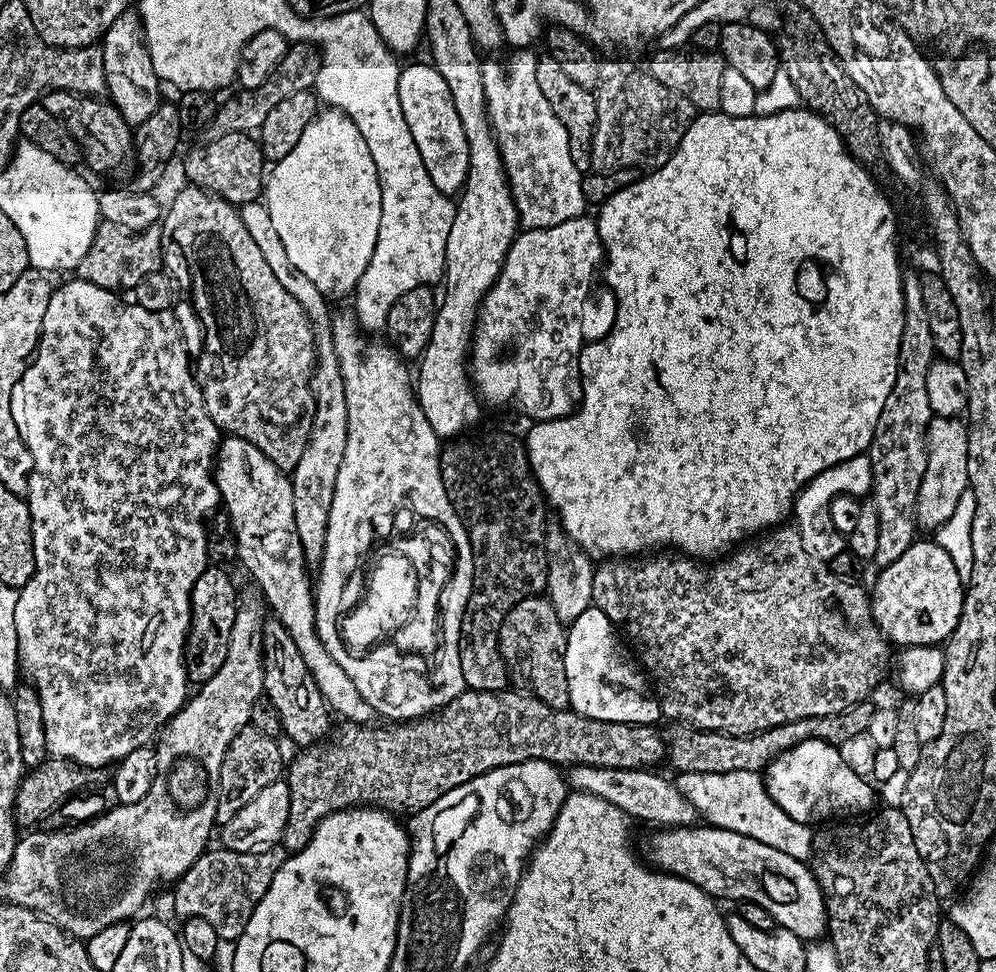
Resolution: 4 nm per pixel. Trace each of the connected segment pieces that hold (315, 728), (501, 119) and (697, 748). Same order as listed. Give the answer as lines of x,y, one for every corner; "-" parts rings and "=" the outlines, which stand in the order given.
275,618
264,621
262,629
264,637
264,696
272,703
276,716
280,719
279,727
296,744
295,747
311,747
323,741
330,732
328,716
330,709
324,701
324,695
318,690
306,662
302,662
302,654
298,654
298,646
294,646
294,638
=
528,48
509,53
504,68
500,64
484,64
482,82
492,133
496,136
504,173
508,176
520,228
558,226
558,222
585,215
582,173
570,158
570,138
566,138
562,122
558,122
554,110
550,110
550,102
546,102
538,86
537,53
=
868,702
853,704
851,708
838,714
802,718
789,724
767,728
765,732
756,732
752,736
731,736
725,732
706,732
691,726
680,726
672,737
667,737
666,760
676,767
677,773
726,774
730,770
760,772
767,769
768,763
779,752
785,752
803,740
821,740
827,744
845,746
855,736
863,737
870,726
873,709
873,705

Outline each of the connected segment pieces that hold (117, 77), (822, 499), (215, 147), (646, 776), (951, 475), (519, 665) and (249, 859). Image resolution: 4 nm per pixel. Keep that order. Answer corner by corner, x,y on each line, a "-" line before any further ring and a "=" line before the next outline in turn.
132,10
123,12
110,26
110,30
104,32
102,47
108,87
107,99
116,106
122,118
131,126
146,122
146,118
150,118
150,114
154,114
154,110
158,110
158,106
162,103
162,96
160,96
162,81
150,62
139,15
=
866,454
847,459
844,463
824,470
805,486
793,504
793,517
796,527
802,534
803,550
806,554
818,557
820,561
828,563
835,555
846,550
845,537
837,532
829,514
829,504
832,499
842,494
853,496
867,495
872,486
872,463
=
247,132
227,133
217,140
201,143
197,148
190,149
184,160
187,183
216,193
227,204
257,203
266,187
266,161
259,143
=
578,764
569,772
572,773
567,773
566,780
575,791
594,794
594,798
602,798
612,806
618,806
618,810
625,812
633,821
649,820
650,823
656,824
652,826
660,828
690,828
697,823
698,813
695,806
680,793
679,787
673,781
671,784
666,777
659,776
659,771
647,768
603,768
=
937,416
928,423
928,457
922,486
916,499
916,523
921,529
941,528
954,514
958,498
962,498
968,487
968,430
965,421
960,418
947,420
=
547,595
528,596
517,602
500,624
500,653
508,667
511,683
527,690
546,706
566,708
570,705
570,686
566,682
566,642
568,630
558,618
=
219,846
205,850
194,866
175,881
171,889
172,908
180,918
197,916
210,922
221,941
235,942
242,930
246,930
250,914
254,914
258,902
262,902
262,894
270,890
274,874
278,874
289,855
288,849
283,846
264,846
255,852
235,852

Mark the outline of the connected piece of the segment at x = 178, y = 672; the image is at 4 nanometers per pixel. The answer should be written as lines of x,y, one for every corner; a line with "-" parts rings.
68,278
64,285
53,287
52,297
50,298
50,306
46,306
46,318
44,321
50,326
50,334
58,334
58,330
62,334
68,334
70,330
74,330
72,334
90,334
96,338
105,338
102,340
102,346
110,346
110,350
120,350
120,362
124,364
126,358
132,352
132,360
134,366
130,368
130,394
126,394
126,410
130,410
130,424
138,424
138,434
140,436
128,436
128,440
122,440
122,446
118,444
114,454
116,456
106,456
108,460
116,460
114,464
104,464
104,456
98,460
90,460
90,472
92,473
92,496
32,496
27,497
28,509
32,515
32,545
34,546
34,574
30,578
30,582
26,582
26,586
19,589
16,593
16,605
14,606
14,630
18,630
18,658
20,659
19,671
24,672
27,679
30,681
33,688
35,688
38,698
42,702
42,722
46,730
46,742
48,743
49,753
53,757
61,760
73,760
76,764
83,764
86,768
104,768
105,766
112,766
119,762
122,758
126,758
126,754
130,754
130,750
138,750
139,748
147,748
157,739
158,733
163,729
164,725
184,707
186,701
190,696
190,687
188,688
188,668
184,665
186,661
186,645
188,643
188,630
192,627
192,591
194,590
194,582
198,582
198,578
202,574
202,570
209,567
210,560
208,560
208,532
204,529
204,519
211,514
215,508
221,507
222,501
220,498
220,491
216,485
216,477
212,471
214,468
214,461
218,451
218,445
222,439
222,433
216,427
216,423
210,418
210,414
204,405
204,399
200,393
200,386
197,377
194,375
194,368
188,365
188,352
184,349
184,336
180,333
180,324
172,317
171,311
166,312
151,312
150,310
142,310
142,306
138,306
134,302
127,302
128,304
116,304
117,293
115,291
103,288
102,286
94,286
94,282
86,282
79,278

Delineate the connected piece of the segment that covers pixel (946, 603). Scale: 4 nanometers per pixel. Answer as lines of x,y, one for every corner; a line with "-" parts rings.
920,538
898,562
879,569
878,575
876,585
870,588
870,599
872,617
884,639
899,646
943,645
958,626
966,591
965,581
954,570
950,554
935,539

